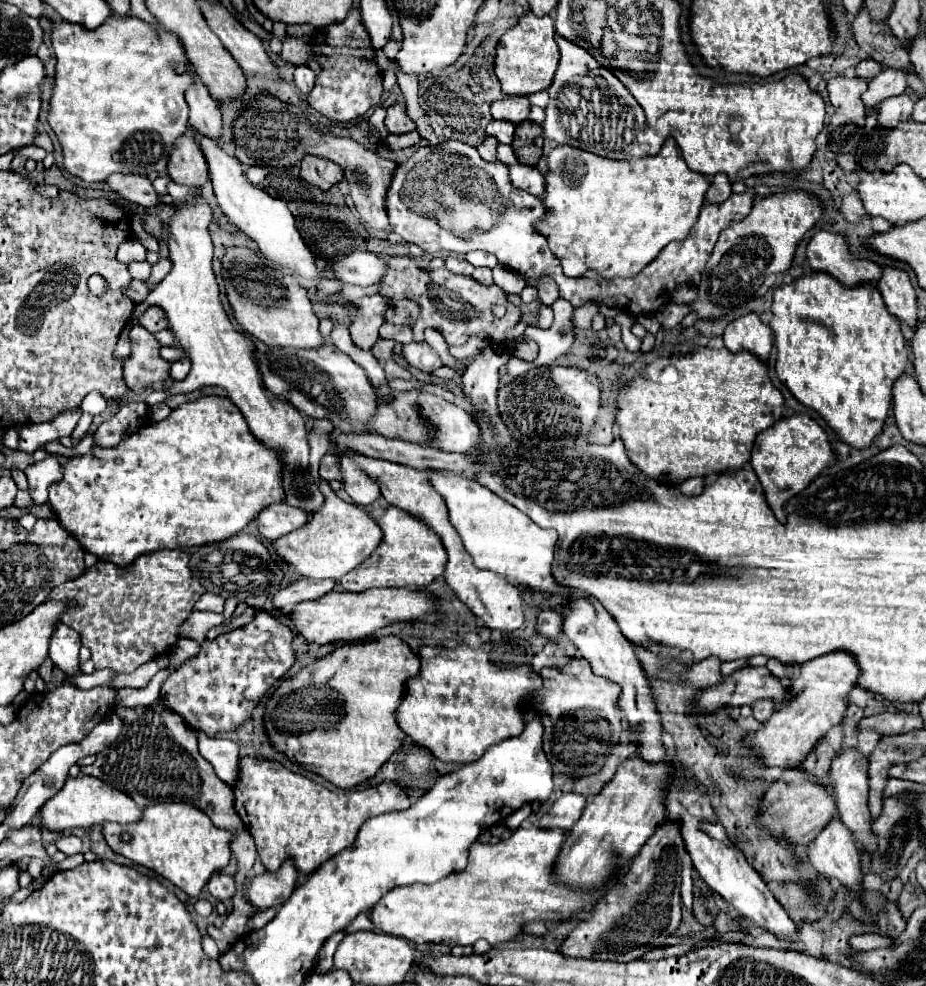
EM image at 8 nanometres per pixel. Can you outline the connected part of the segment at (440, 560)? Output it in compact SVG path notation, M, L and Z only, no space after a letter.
M389 507L383 517L377 519L377 525L383 531L381 545L367 557L353 573L347 573L339 579L345 591L361 593L373 587L405 587L405 589L421 589L429 585L435 577L443 575L447 553L441 545L441 539L421 521L411 517L409 513Z

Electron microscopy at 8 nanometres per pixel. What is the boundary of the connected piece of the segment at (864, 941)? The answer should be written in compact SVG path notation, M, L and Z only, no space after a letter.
M863 933L863 935L853 935L849 939L849 945L855 951L869 951L869 949L877 949L883 945L889 945L889 937L881 937L881 935L873 935L873 933Z

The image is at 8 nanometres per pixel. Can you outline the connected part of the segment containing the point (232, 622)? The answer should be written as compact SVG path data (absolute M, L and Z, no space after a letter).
M239 603L237 609L235 609L235 613L233 613L233 617L231 617L229 621L225 621L225 623L219 625L219 627L209 629L207 639L215 639L215 637L219 637L221 633L227 633L227 631L233 631L233 629L239 629L239 627L247 625L253 617L255 617L255 609L251 609L247 603Z

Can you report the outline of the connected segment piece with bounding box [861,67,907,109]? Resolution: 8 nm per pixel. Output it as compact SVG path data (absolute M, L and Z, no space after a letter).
M887 67L877 77L873 77L871 83L867 83L867 91L861 95L861 99L867 109L873 109L881 101L905 93L905 89L907 89L907 73Z

